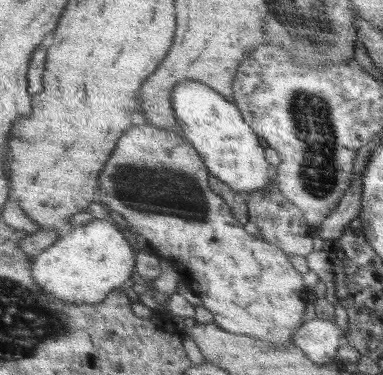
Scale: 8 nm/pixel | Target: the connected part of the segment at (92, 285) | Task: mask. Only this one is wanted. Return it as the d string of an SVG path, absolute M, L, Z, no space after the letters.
M107 219L73 228L35 258L33 276L49 294L75 304L96 305L131 279L138 262L135 246Z

